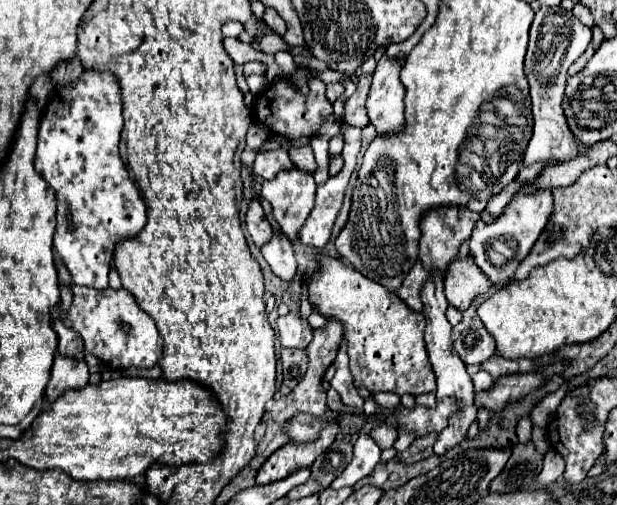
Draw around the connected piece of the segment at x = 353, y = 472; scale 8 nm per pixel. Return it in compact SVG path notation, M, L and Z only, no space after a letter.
M369 397L365 400L363 405L363 412L367 419L359 433L359 439L355 443L355 455L353 455L353 461L349 463L349 467L331 483L331 489L343 489L343 487L353 487L359 479L367 477L375 465L379 463L381 459L381 449L377 447L377 443L373 441L373 437L369 435L369 431L374 428L376 422L373 414L377 412L377 405Z

